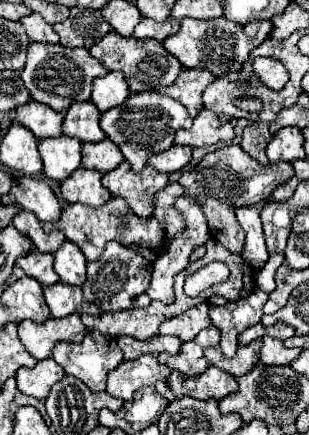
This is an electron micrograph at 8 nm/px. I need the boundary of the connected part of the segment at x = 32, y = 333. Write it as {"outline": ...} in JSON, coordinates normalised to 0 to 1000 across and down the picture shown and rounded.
{"outline":[[[223,722],[197,736],[159,731],[139,745],[113,745],[94,736],[61,745],[61,777],[113,828],[165,823],[165,805],[178,786],[217,782],[217,786],[256,791],[269,786],[275,768],[282,768],[282,754],[269,749],[256,722]]]}

